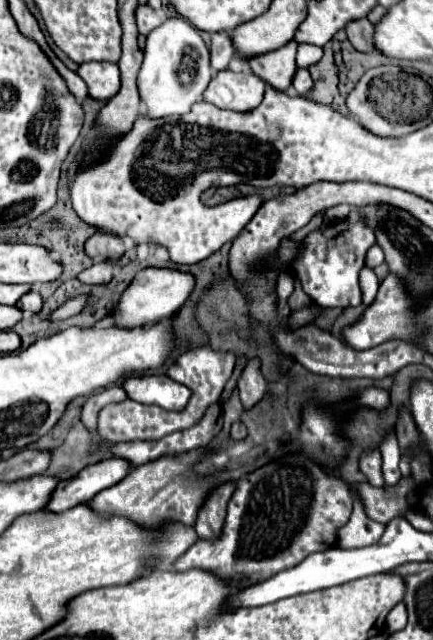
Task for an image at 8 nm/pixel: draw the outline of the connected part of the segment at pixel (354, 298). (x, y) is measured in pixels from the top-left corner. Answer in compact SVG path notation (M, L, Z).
M351 211L347 219L333 221L325 231L313 231L305 237L303 253L293 261L291 269L299 277L305 293L313 301L321 301L323 307L337 307L337 303L361 303L359 271L365 265L365 253L375 243L373 231L361 219L357 211Z

